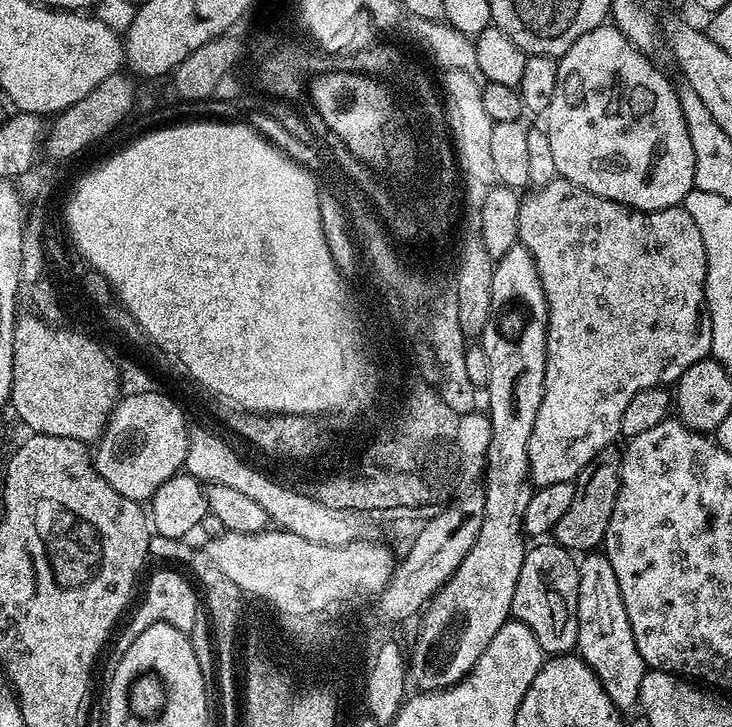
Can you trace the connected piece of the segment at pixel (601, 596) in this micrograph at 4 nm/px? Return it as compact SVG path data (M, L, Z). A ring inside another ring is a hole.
M593 550L581 555L578 560L578 638L575 651L580 659L594 670L594 674L602 682L602 690L621 710L636 708L640 702L640 687L646 671L642 654L638 654L638 646L634 642L634 630L630 630L630 618L626 618L626 606L622 606L622 594L618 590L618 578L614 575L614 566L604 557L603 551Z

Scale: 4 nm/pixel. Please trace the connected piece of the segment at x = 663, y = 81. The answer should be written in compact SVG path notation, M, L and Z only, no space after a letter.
M605 22L602 26L590 30L590 34L582 34L582 38L578 38L578 42L574 42L574 46L570 46L570 50L566 50L566 54L559 57L558 83L554 90L554 98L550 98L548 111L542 116L542 120L544 120L542 127L550 138L550 151L559 179L574 182L574 186L582 186L582 190L590 190L590 194L594 194L598 198L625 204L627 208L636 208L639 212L653 212L683 205L687 194L696 187L694 149L686 128L686 119L682 114L682 106L679 105L679 96L676 93L677 85L673 81L668 81L648 60L651 59L632 45L611 22Z

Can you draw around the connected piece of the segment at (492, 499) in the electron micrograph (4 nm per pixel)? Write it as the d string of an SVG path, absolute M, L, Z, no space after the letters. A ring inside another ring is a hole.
M517 242L510 250L506 250L506 254L502 254L500 260L493 263L490 290L490 312L478 337L478 347L486 354L486 362L490 362L486 415L492 426L492 437L489 440L486 467L488 489L482 492L484 521L470 554L466 554L458 570L428 601L419 617L420 629L412 644L412 656L410 652L410 676L413 681L416 679L417 689L429 692L448 688L470 674L478 658L482 658L482 650L490 646L490 638L494 638L494 634L502 630L504 623L512 616L514 586L518 586L518 573L522 571L526 551L524 511L526 506L530 506L534 491L528 475L528 443L534 430L534 418L538 418L538 406L542 402L544 389L548 303L530 250L526 250L523 244Z

